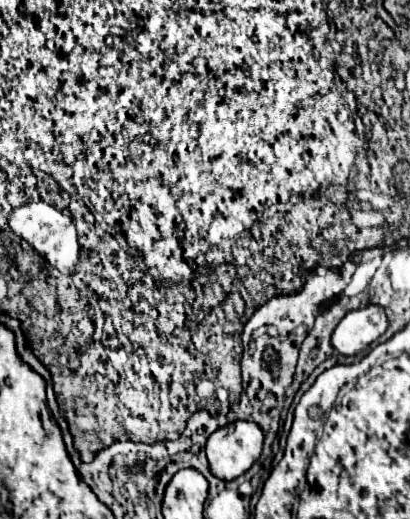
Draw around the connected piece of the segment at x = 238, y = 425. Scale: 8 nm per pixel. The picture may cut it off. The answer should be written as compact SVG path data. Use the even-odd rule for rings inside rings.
M234 421L210 435L206 455L210 471L222 481L244 475L260 457L264 433L256 423Z

